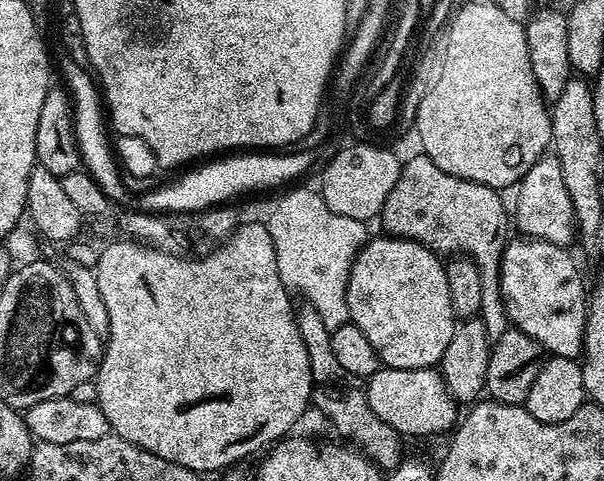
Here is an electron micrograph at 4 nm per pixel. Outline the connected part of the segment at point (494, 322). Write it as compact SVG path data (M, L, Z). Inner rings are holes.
M424 155L406 160L401 174L387 195L379 214L379 222L390 237L418 241L438 255L464 255L477 264L483 283L483 299L479 320L487 327L490 342L497 341L511 322L501 294L501 257L511 240L511 215L503 207L498 190L490 185L468 181L451 175Z

